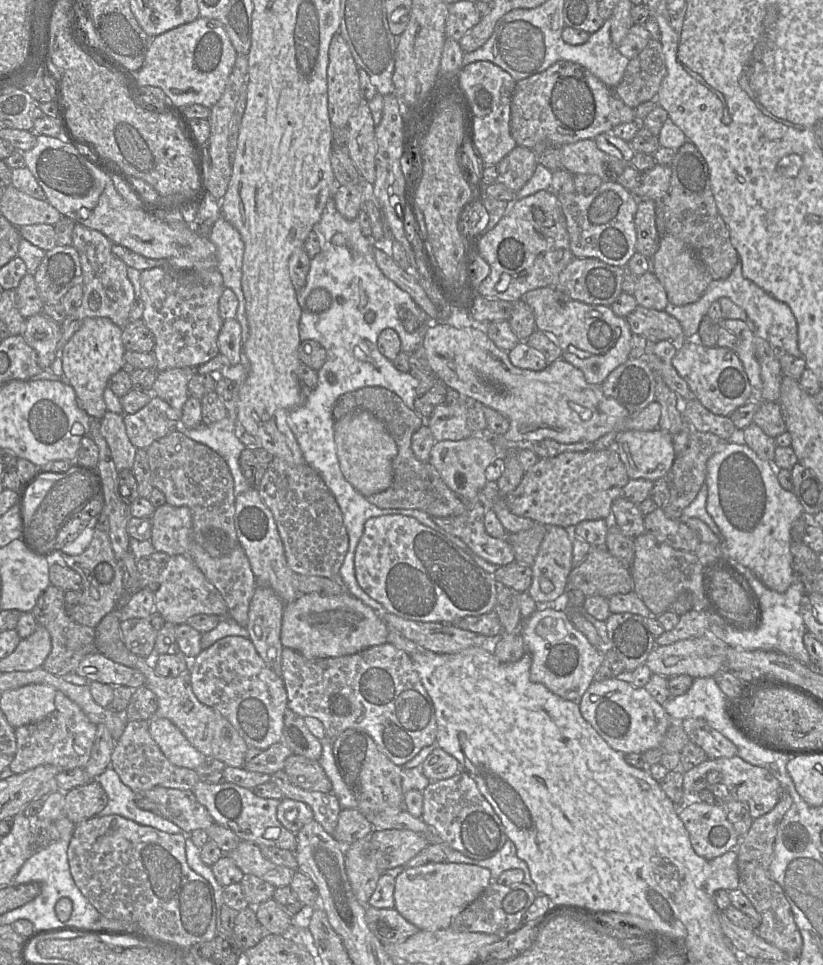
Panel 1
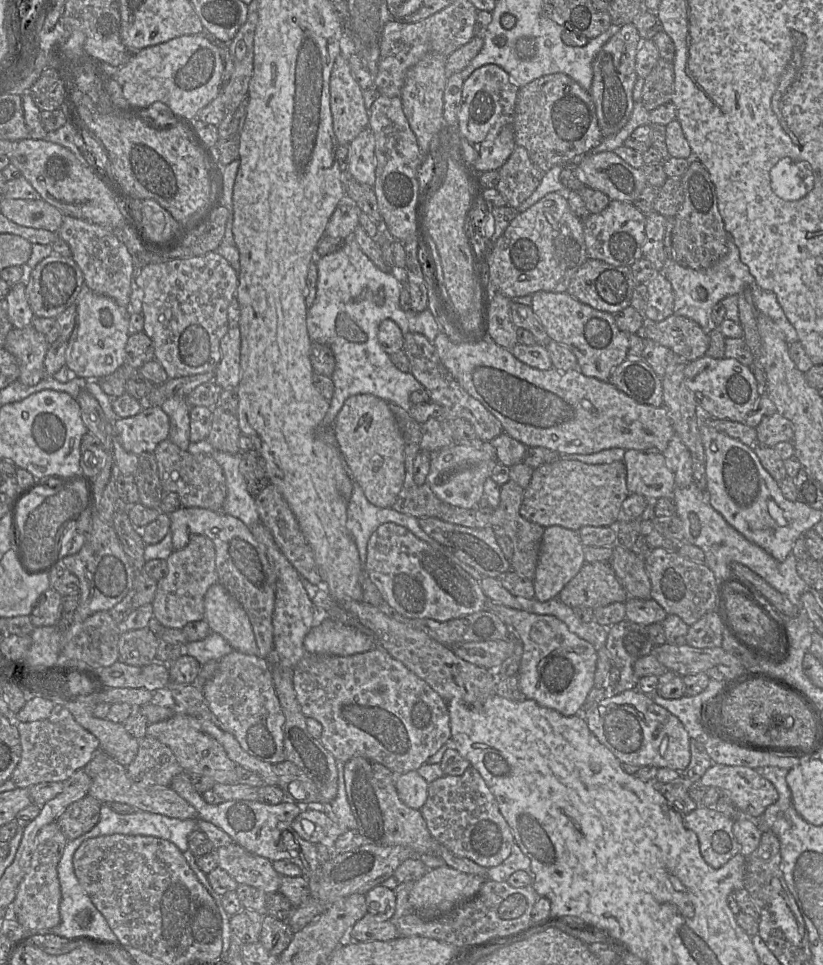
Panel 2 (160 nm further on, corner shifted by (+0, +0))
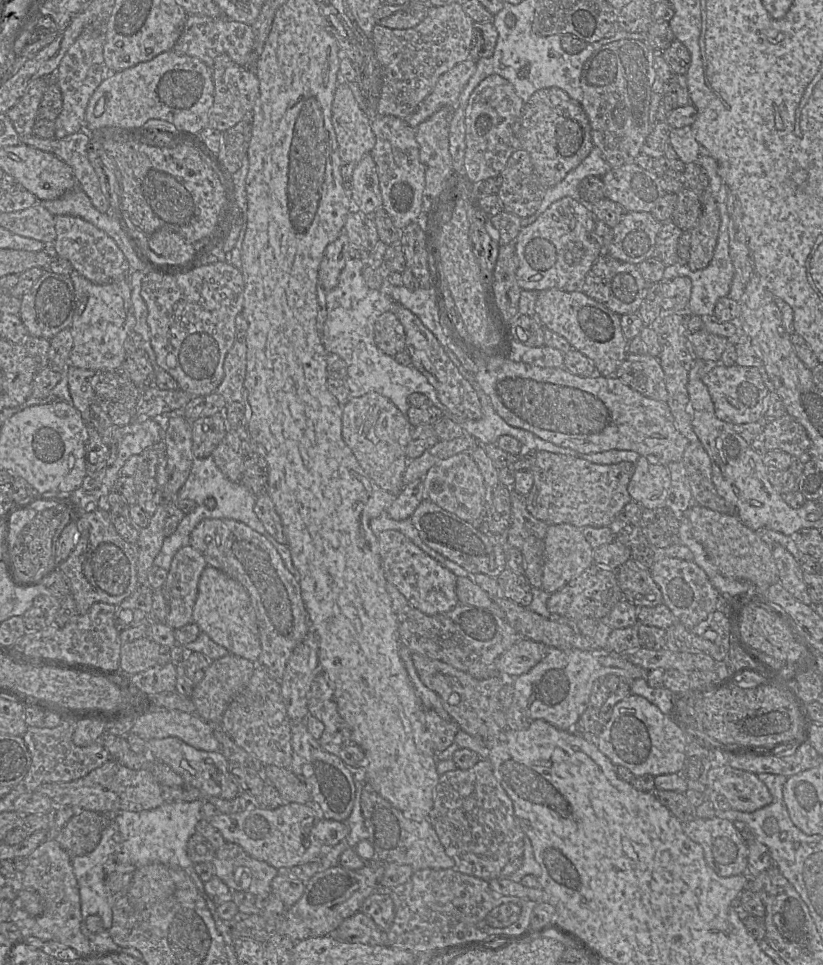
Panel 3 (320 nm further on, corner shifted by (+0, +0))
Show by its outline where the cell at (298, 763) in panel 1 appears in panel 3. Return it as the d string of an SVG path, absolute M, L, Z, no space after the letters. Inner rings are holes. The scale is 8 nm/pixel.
M274 765L265 766L265 778L267 783L276 788L285 803L311 805L311 795L304 782L290 769Z

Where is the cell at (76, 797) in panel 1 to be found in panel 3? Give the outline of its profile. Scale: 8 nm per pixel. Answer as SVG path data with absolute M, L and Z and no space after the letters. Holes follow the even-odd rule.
M78 810L62 827L55 840L71 857L91 853L101 839L100 813Z

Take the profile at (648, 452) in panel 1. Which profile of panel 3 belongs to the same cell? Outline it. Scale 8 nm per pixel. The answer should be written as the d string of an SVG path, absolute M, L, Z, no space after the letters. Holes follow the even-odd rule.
M641 456L634 465L635 470L628 484L631 499L646 509L656 510L666 506L671 487L667 466L652 464Z

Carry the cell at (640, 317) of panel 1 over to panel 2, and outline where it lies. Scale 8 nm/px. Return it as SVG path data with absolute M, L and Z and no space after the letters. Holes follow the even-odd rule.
M673 314L660 322L646 322L638 334L667 347L685 362L706 356L710 342L708 331L687 317Z

